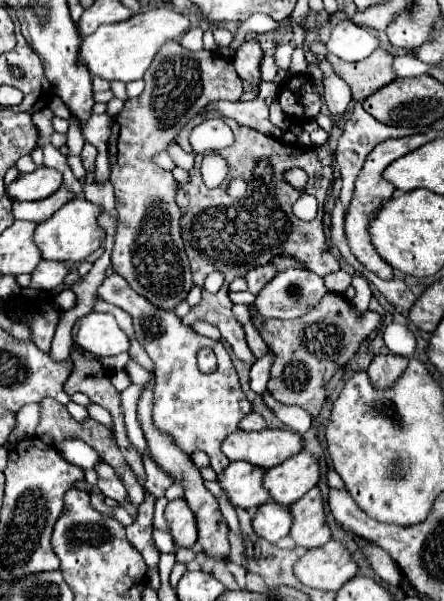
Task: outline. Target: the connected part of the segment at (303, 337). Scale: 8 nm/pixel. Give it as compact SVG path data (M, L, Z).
M327 294L319 306L301 318L265 320L261 326L261 336L267 342L269 350L275 354L267 390L281 404L299 406L311 416L317 416L323 408L323 386L331 380L337 366L343 366L353 358L363 338L379 326L379 320L379 314L371 310L359 316L353 306L339 294Z

